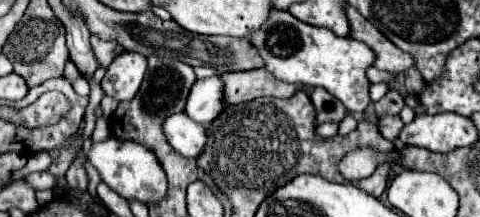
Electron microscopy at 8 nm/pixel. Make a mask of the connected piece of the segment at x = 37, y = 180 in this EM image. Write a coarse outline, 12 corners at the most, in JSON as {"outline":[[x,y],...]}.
{"outline":[[33,172],[27,182],[41,188],[55,188],[57,176],[51,172]]}

